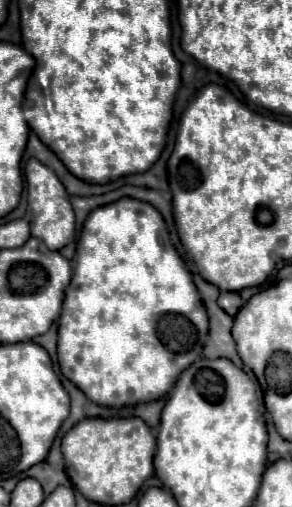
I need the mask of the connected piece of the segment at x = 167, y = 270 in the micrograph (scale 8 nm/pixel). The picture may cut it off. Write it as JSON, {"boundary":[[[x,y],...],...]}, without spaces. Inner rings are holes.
{"boundary":[[[120,198],[92,210],[80,232],[74,258],[78,260],[64,298],[66,318],[62,308],[58,320],[58,362],[62,374],[100,406],[138,404],[166,396],[178,372],[186,370],[202,354],[208,316],[192,274],[170,242],[160,212],[152,204],[134,198]]]}

